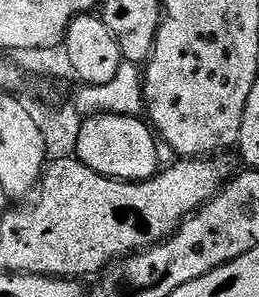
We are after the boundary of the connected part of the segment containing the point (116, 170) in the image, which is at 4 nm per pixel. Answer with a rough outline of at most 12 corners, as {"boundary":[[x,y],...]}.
{"boundary":[[83,119],[76,159],[111,180],[150,180],[159,141],[145,119]]}

